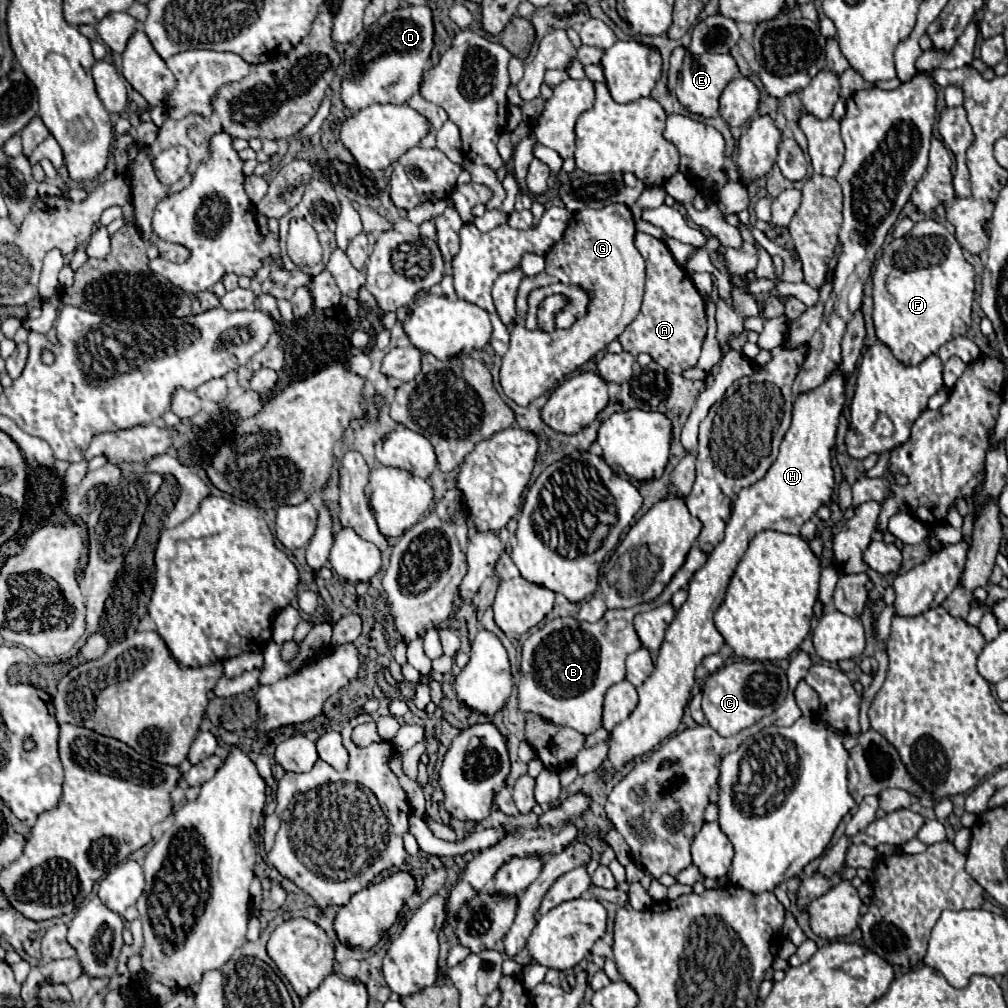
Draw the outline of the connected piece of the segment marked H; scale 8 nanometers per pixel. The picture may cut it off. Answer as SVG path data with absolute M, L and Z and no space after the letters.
M840 365L836 371L832 371L828 375L828 379L812 389L812 391L804 391L800 395L796 395L794 399L794 413L792 413L792 425L786 431L782 443L780 443L780 453L776 463L768 469L768 473L756 481L752 487L746 487L738 493L738 499L734 503L734 511L732 511L732 519L726 527L726 537L712 549L708 561L704 563L704 567L700 567L694 577L690 579L688 585L688 599L686 603L676 611L674 621L670 623L670 627L666 629L666 639L660 647L660 655L656 659L656 669L654 673L638 687L638 705L636 709L628 715L628 719L624 719L622 723L618 723L612 733L610 733L610 741L608 741L608 755L606 759L600 763L600 777L604 781L614 779L616 773L620 773L630 761L650 753L656 745L660 745L664 739L668 739L672 733L676 733L678 725L682 723L682 715L684 715L684 707L690 699L690 691L696 683L694 671L700 665L700 661L706 655L718 653L720 647L724 645L724 637L718 633L718 629L714 627L714 613L720 607L720 603L724 601L724 593L726 587L744 555L744 551L748 549L748 543L754 539L756 533L772 529L772 531L780 531L780 533L788 533L788 535L800 535L800 527L812 519L818 511L818 507L826 505L832 497L834 491L834 473L832 473L832 457L830 451L834 447L836 441L836 429L838 429L838 421L840 421L840 413L846 401L846 377L840 371Z

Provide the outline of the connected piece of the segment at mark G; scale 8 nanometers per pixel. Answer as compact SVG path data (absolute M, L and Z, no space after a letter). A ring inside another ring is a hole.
M608 205L602 209L576 211L564 231L564 237L546 253L546 267L534 277L524 277L516 297L516 325L510 333L510 351L502 357L500 385L504 393L518 405L552 391L564 377L588 363L598 351L606 349L636 319L644 293L644 259L634 247L636 225L626 205ZM552 283L568 283L582 287L590 303L586 315L578 317L570 329L560 331L528 331L524 321L528 313L528 295Z

